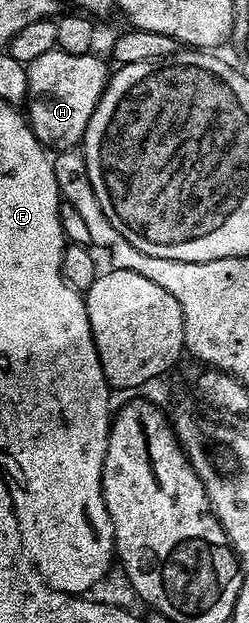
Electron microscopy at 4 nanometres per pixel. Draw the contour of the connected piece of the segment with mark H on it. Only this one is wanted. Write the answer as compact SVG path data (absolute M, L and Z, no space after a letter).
M56 47L48 51L48 55L40 55L40 59L25 66L27 83L24 113L31 131L43 146L54 151L73 149L85 135L88 119L92 119L92 111L98 106L108 80L108 68L94 56L93 52L68 55Z

